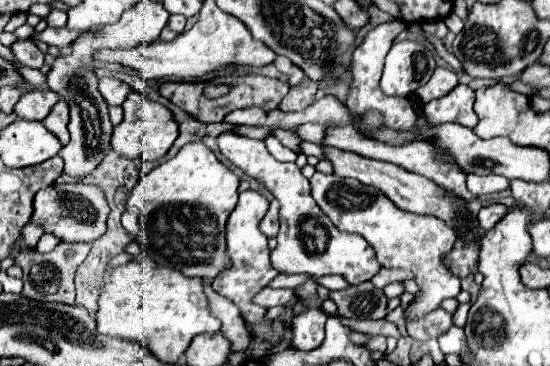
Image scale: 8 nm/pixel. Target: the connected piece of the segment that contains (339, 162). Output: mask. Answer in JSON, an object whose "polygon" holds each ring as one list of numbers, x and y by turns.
{"polygon":[[323,145,323,151,325,151,327,159,333,163,337,177,353,177,353,179,361,181,363,185,379,189,383,195,387,195,403,211,409,211,409,213,415,213,415,215,433,215,433,217,449,223,449,227,453,227,453,231,459,237,463,237,465,243,477,241,477,239,481,239,485,235,485,231,481,229,475,213,469,207,463,207,461,203,457,203,455,197,451,197,443,187,435,185,427,177,411,173,411,171,405,171,403,167,387,163,387,161,367,159,367,157,357,155,357,153,341,151,341,149,335,149,335,147]]}

